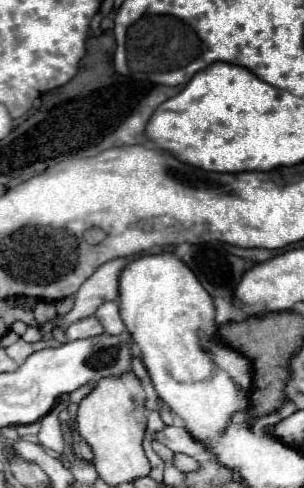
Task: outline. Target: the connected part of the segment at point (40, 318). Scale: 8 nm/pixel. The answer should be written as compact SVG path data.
M40 301L34 309L34 315L36 315L36 321L42 325L46 323L50 317L52 317L52 303L46 303L46 301Z

